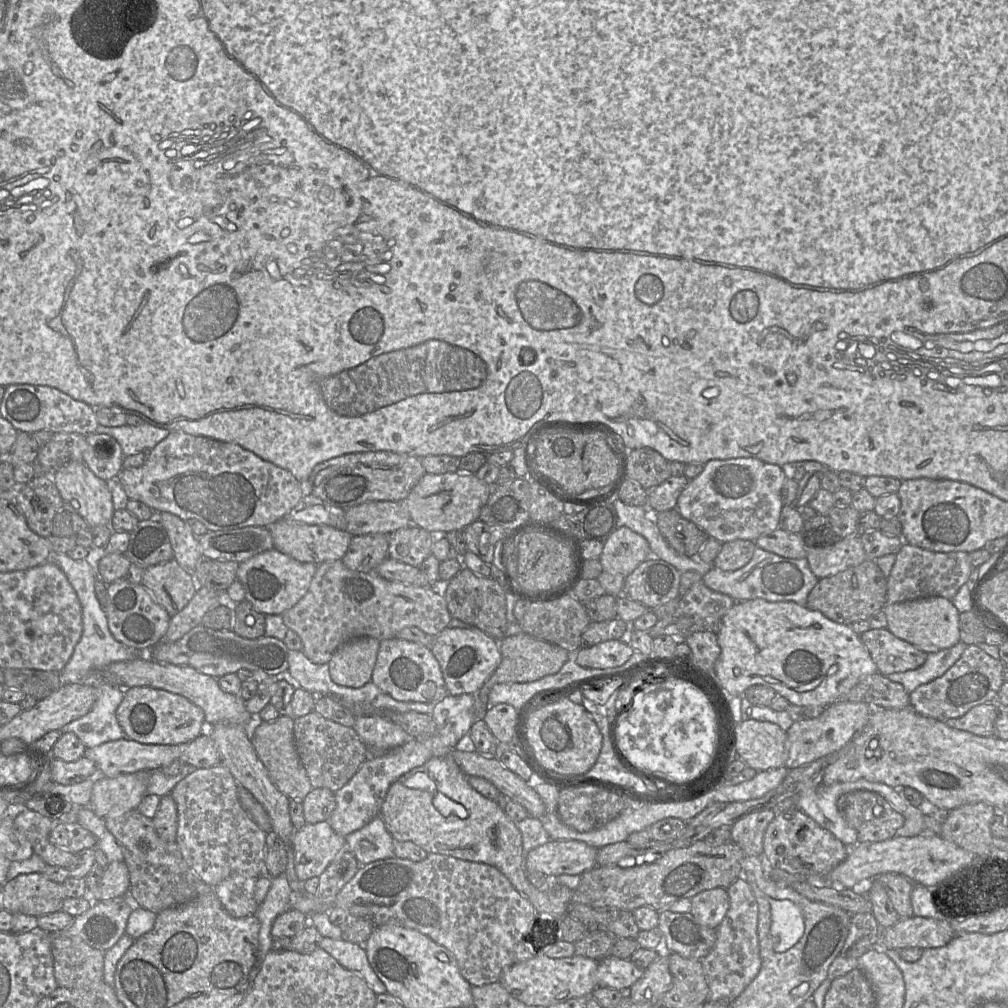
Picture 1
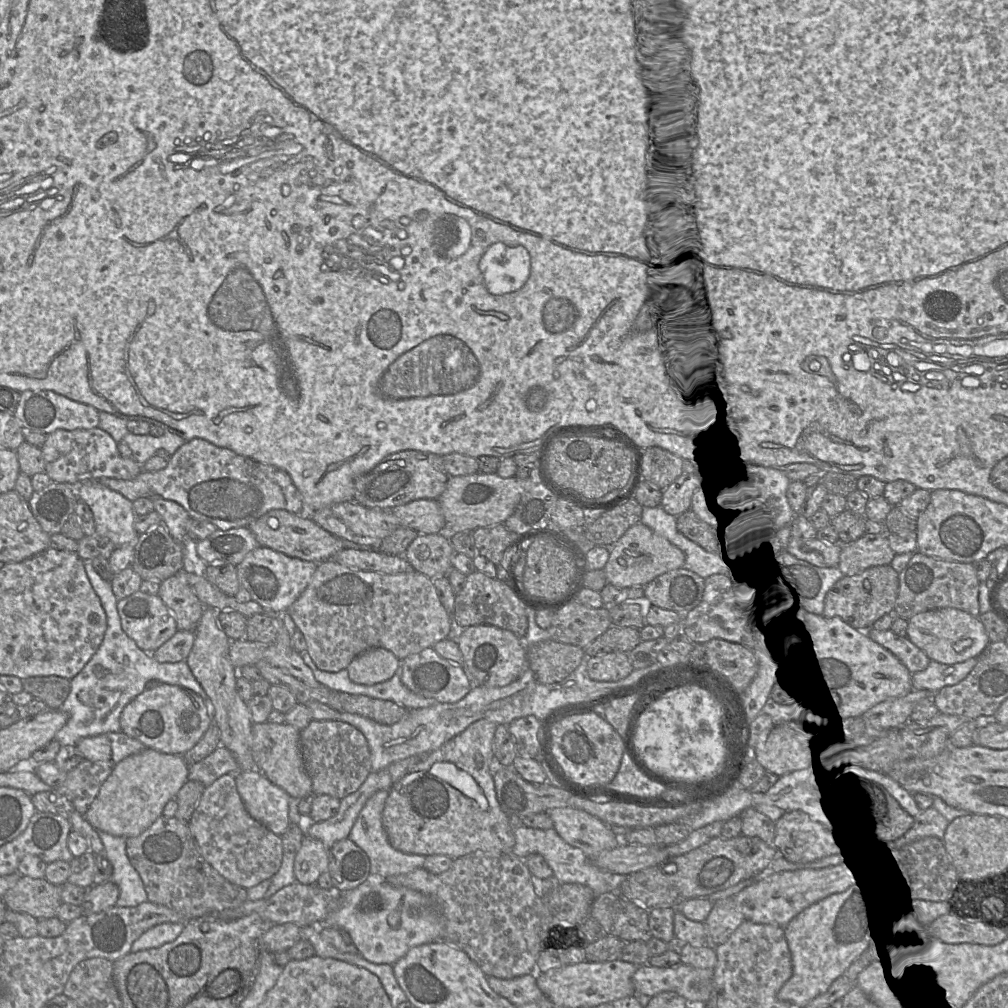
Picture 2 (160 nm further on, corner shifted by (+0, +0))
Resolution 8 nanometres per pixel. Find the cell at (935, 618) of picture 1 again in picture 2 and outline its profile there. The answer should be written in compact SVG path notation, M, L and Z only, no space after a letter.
M949 607L914 615L908 619L906 635L930 660L943 664L955 664L978 657L990 643L987 632L978 617Z

